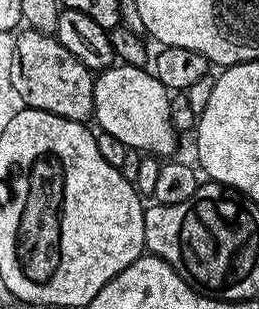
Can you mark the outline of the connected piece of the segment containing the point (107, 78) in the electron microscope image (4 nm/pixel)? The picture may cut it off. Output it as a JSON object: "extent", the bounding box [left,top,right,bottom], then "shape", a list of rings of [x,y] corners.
{"extent":[93,63,179,159],"shape":[[[114,63],[96,74],[93,82],[93,117],[101,124],[100,132],[115,135],[115,139],[119,139],[126,149],[142,149],[142,154],[165,159],[172,154],[169,152],[179,140],[179,134],[171,123],[170,96],[170,90],[165,89],[148,68]]]}

